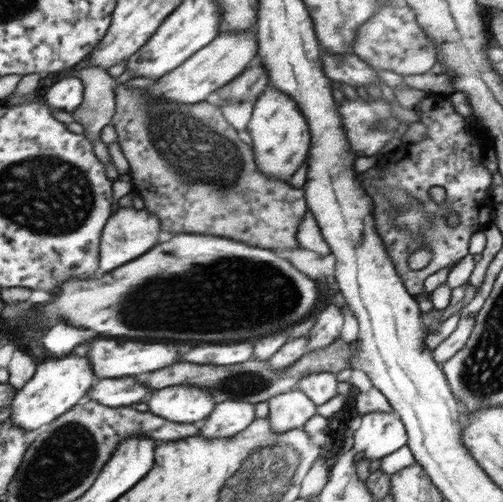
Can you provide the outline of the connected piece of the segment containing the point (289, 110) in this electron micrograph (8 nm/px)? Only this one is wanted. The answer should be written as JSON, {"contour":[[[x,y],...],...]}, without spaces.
{"contour":[[[272,86],[262,91],[254,99],[251,116],[246,126],[251,147],[255,151],[258,169],[270,176],[270,179],[282,179],[282,183],[286,183],[302,163],[306,151],[309,151],[311,137],[308,135],[308,128],[307,119],[294,99]]]}

